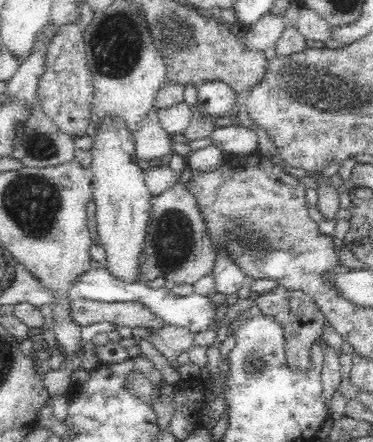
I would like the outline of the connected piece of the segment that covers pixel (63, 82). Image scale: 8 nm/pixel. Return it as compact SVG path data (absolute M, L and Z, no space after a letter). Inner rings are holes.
M66 24L58 28L56 34L48 40L44 72L38 80L37 98L42 110L67 136L82 137L90 132L94 106L93 78L80 25Z

